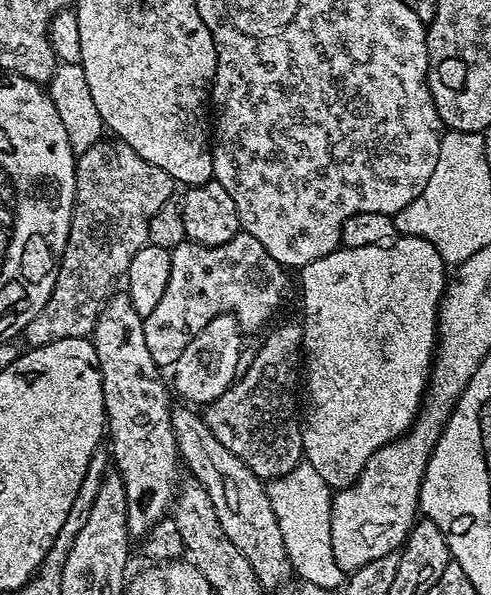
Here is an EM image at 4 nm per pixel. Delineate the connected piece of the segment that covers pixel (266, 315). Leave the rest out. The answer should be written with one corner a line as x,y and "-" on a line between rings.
240,232
229,243
220,245
199,245
196,241
183,241
171,250
171,270
169,271
169,283
165,287
165,295
161,295
157,307
149,311
149,315
143,319
145,327
145,343
149,347
149,355
153,355
155,364
160,367
174,366
176,359
189,347
189,343
217,315
231,313
239,320
244,330
259,329
279,309
283,301
283,292
287,289
287,277
284,266
278,265
253,239
253,235

